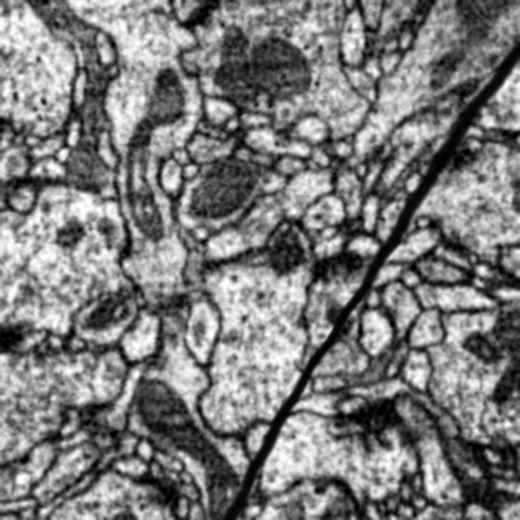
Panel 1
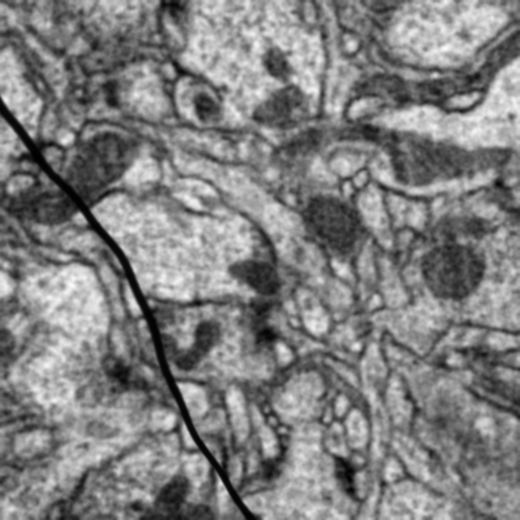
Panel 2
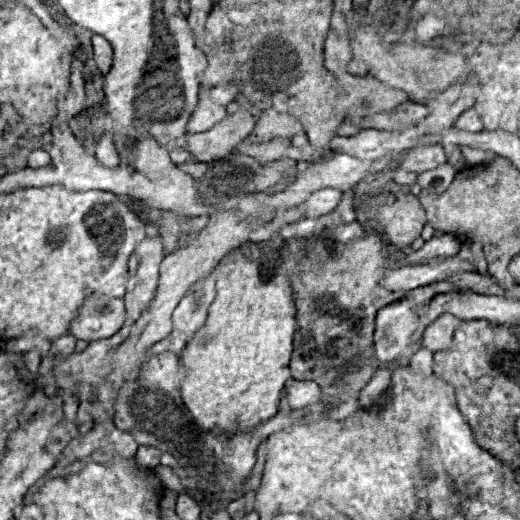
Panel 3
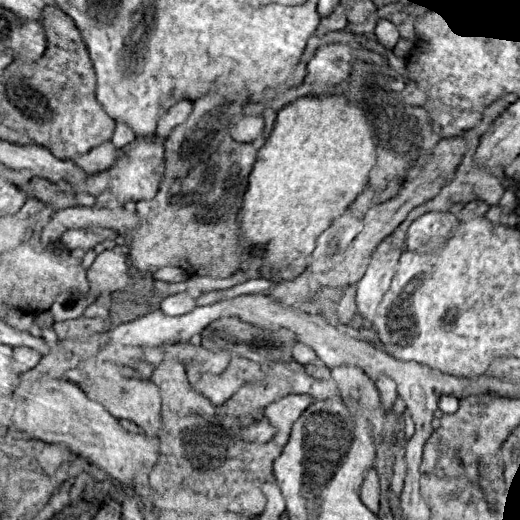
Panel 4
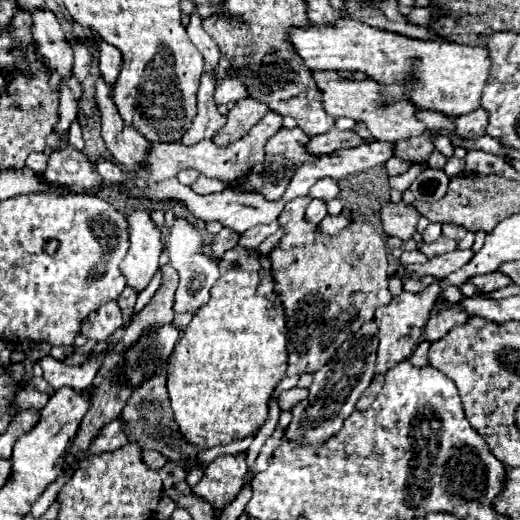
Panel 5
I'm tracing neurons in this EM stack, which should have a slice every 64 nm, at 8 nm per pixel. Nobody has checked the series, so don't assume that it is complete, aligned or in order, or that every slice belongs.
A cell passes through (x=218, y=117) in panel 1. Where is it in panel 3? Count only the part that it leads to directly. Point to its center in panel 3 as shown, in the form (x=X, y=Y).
(x=225, y=93)

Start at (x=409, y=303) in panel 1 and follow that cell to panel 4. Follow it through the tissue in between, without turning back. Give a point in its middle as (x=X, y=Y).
(x=109, y=199)

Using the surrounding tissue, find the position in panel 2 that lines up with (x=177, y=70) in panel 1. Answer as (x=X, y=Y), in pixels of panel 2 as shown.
(x=449, y=170)

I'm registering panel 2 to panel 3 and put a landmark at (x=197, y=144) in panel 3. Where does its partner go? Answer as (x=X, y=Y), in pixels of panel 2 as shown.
(x=371, y=198)

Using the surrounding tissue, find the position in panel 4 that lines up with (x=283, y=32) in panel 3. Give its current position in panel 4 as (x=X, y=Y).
(x=191, y=481)

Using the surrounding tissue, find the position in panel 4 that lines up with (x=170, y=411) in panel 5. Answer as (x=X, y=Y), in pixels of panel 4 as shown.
(x=379, y=136)

